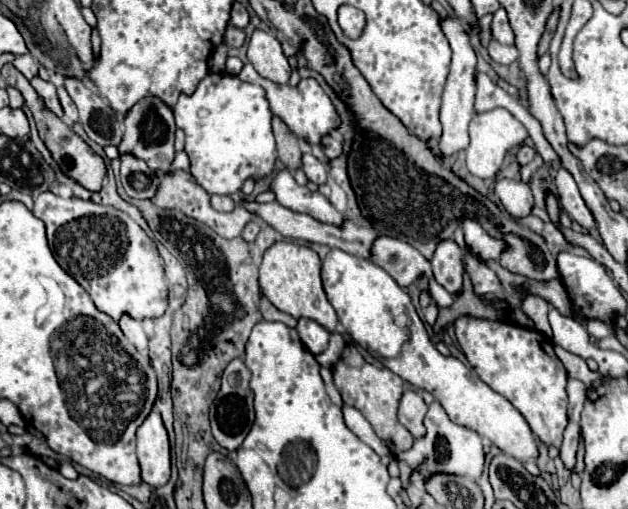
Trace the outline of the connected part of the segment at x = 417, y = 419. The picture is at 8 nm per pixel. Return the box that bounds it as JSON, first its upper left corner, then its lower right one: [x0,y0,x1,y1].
[399,391,427,439]

